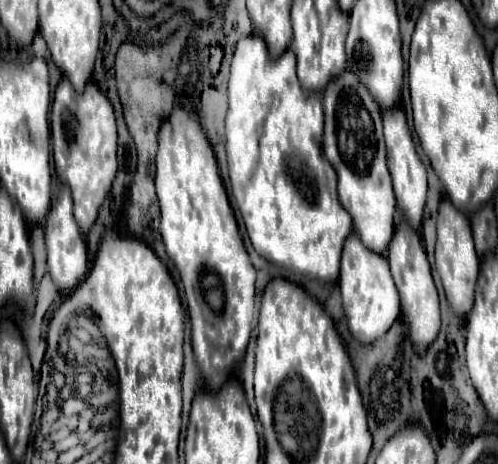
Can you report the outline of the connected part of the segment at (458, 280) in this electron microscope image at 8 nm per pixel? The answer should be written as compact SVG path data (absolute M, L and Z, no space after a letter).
M448 197L442 199L440 209L438 209L436 269L442 279L450 307L462 317L472 309L472 303L474 303L478 265L480 265L480 261L478 261L478 255L474 249L474 237L472 237L472 227L470 227L468 215L464 215L464 211L456 211L456 207L452 207L452 203L448 203Z

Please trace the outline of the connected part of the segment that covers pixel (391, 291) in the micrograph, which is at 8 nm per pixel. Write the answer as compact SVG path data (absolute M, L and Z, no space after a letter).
M352 231L344 241L340 291L342 307L348 317L348 327L352 335L362 343L372 343L378 337L382 337L390 329L390 325L400 317L400 295L396 291L388 259L384 255L368 251L368 247L360 243L360 235L356 235L356 231Z

